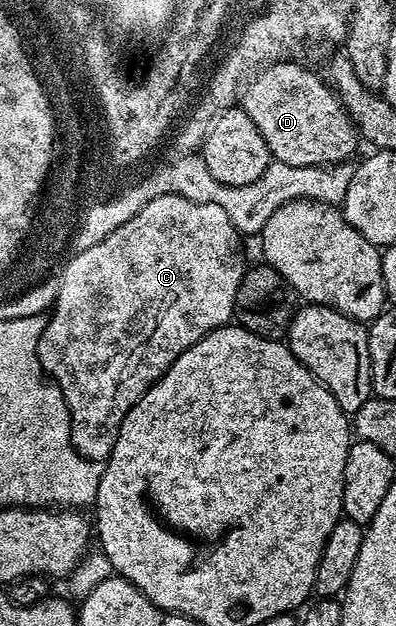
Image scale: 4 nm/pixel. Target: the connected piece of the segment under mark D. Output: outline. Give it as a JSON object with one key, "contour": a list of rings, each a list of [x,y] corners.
{"contour":[[[290,59],[258,68],[257,89],[245,87],[239,96],[239,108],[259,127],[270,158],[292,167],[334,167],[348,162],[359,142],[359,129],[341,102],[341,98],[324,80]]]}

